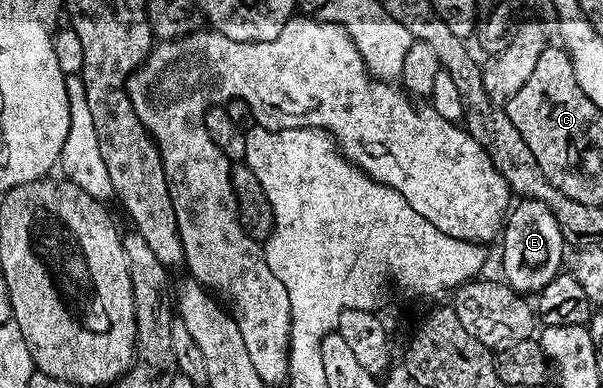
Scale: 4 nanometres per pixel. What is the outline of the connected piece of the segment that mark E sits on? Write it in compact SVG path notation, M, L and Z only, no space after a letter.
M520 199L508 211L501 233L502 240L503 275L501 276L514 292L537 294L554 276L559 275L564 267L565 241L561 234L561 226L557 226L557 218L553 218L553 214L549 210L549 206L545 206L545 202Z

